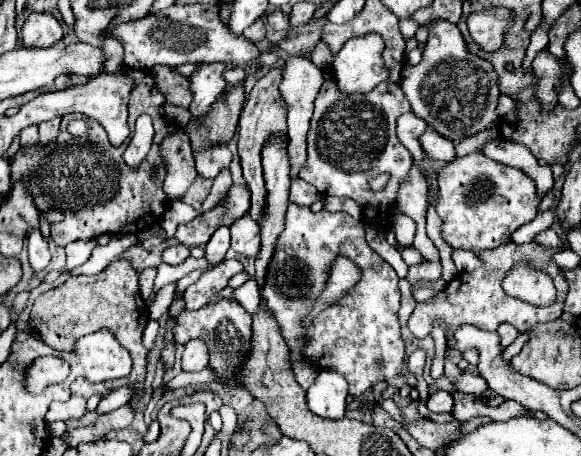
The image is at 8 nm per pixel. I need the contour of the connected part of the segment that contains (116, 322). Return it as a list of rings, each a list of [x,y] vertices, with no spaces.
[[[124,259],[112,261],[104,271],[98,275],[78,275],[70,277],[64,285],[42,293],[32,307],[32,329],[40,333],[42,341],[46,341],[52,349],[70,351],[78,337],[94,333],[108,325],[112,333],[116,333],[118,341],[130,351],[132,357],[132,371],[128,376],[128,383],[138,383],[142,389],[146,379],[146,355],[148,351],[142,345],[142,331],[150,319],[148,307],[140,295],[138,285],[138,271]]]

